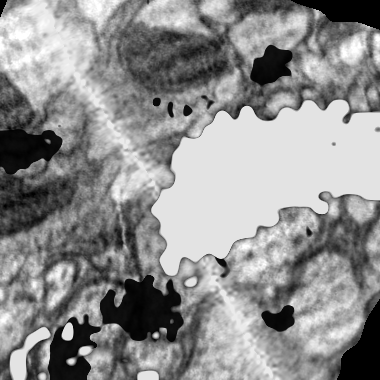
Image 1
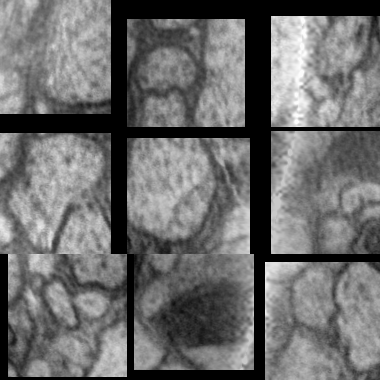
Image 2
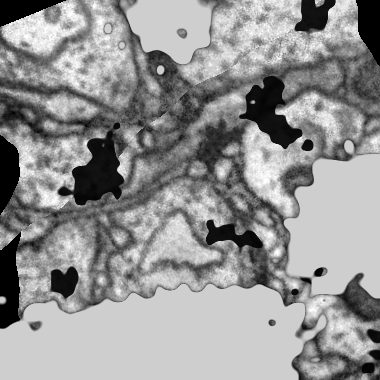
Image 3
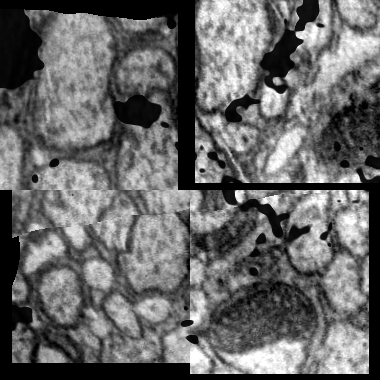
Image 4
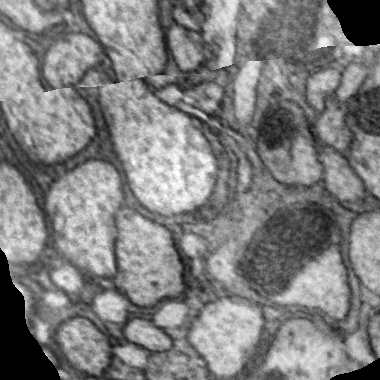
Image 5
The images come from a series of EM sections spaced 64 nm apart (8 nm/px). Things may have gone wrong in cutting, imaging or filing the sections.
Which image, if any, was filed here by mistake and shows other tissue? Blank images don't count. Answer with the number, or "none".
3

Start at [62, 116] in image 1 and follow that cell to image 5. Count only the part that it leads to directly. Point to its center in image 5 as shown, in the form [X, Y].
[331, 124]

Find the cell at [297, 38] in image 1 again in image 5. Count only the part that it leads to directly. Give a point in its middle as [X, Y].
[226, 333]

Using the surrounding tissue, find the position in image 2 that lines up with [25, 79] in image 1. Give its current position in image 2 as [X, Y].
[374, 282]

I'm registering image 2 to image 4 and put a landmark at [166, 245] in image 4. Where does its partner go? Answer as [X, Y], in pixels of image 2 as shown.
[92, 250]

